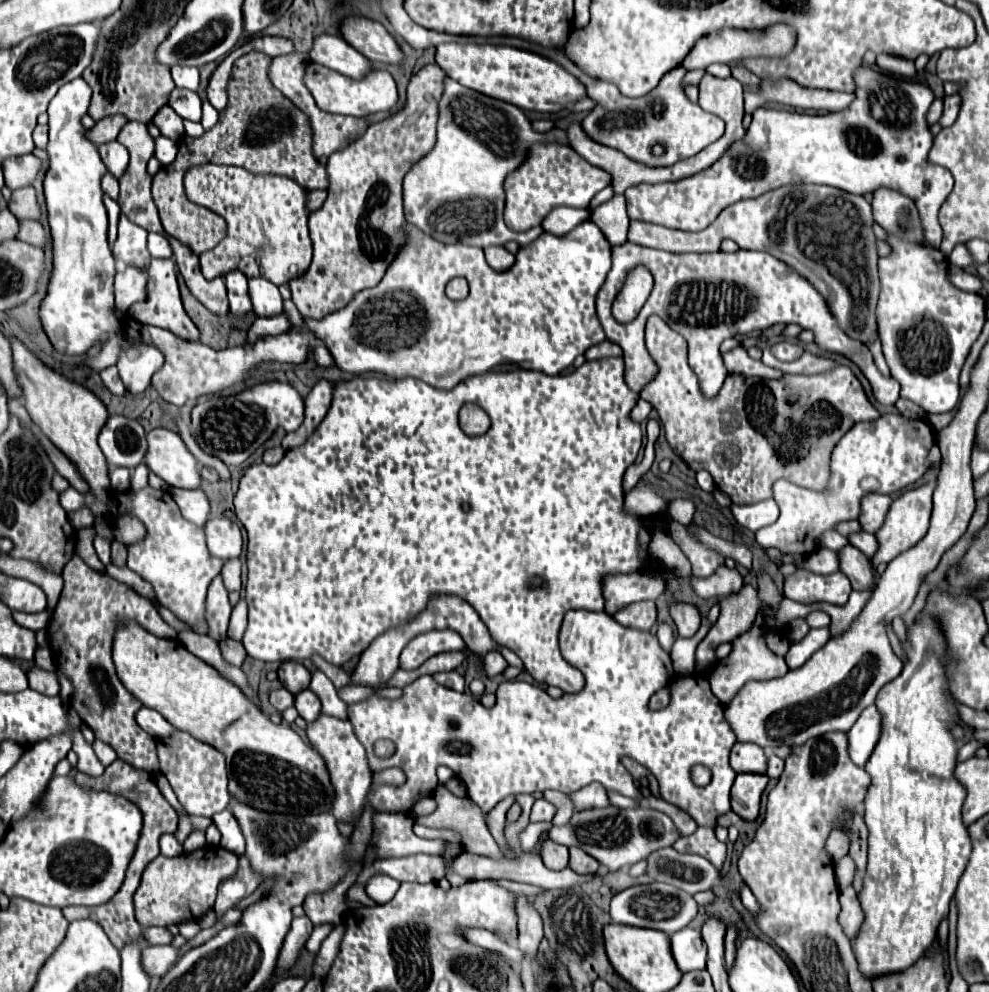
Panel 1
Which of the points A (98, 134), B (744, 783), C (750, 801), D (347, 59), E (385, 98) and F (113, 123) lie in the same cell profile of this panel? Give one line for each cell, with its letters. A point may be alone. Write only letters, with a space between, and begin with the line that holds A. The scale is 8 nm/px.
A F
B C
D
E

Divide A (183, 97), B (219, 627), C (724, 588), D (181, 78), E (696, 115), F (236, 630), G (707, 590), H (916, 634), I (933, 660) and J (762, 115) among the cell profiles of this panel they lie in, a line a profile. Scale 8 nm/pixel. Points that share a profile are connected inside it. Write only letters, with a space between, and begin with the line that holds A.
A
B
C G
D
E
F
H I
J

